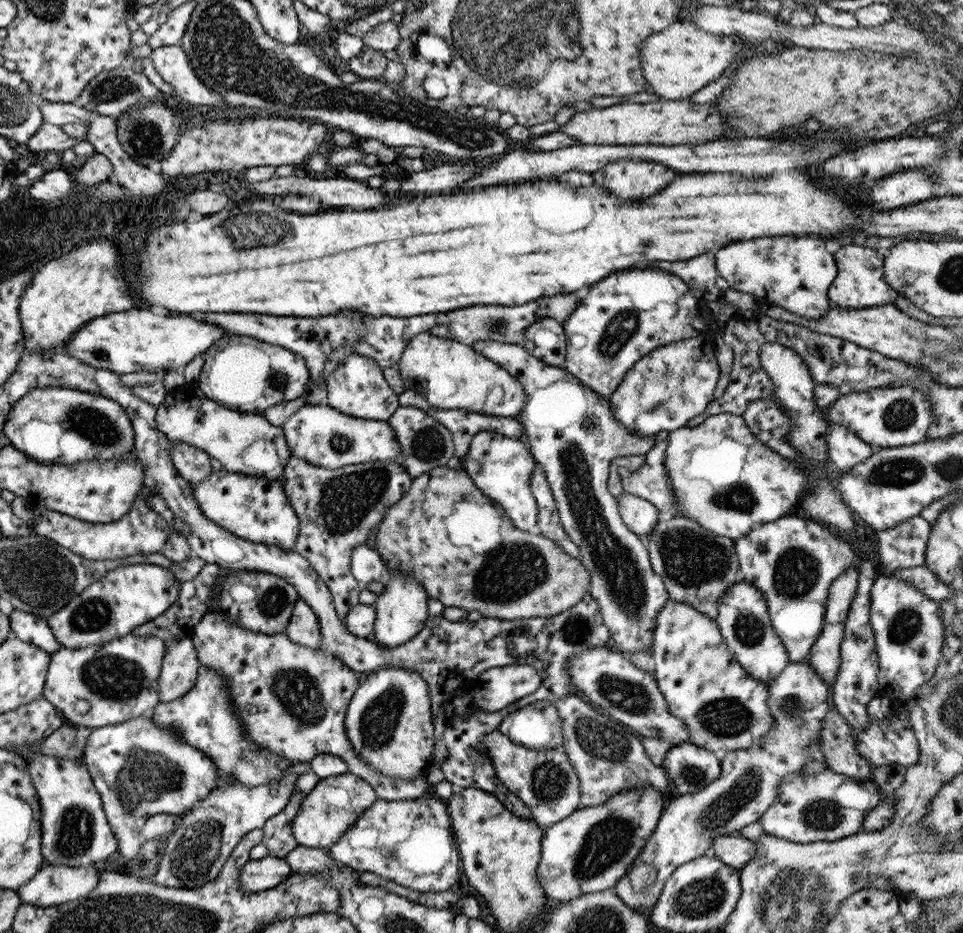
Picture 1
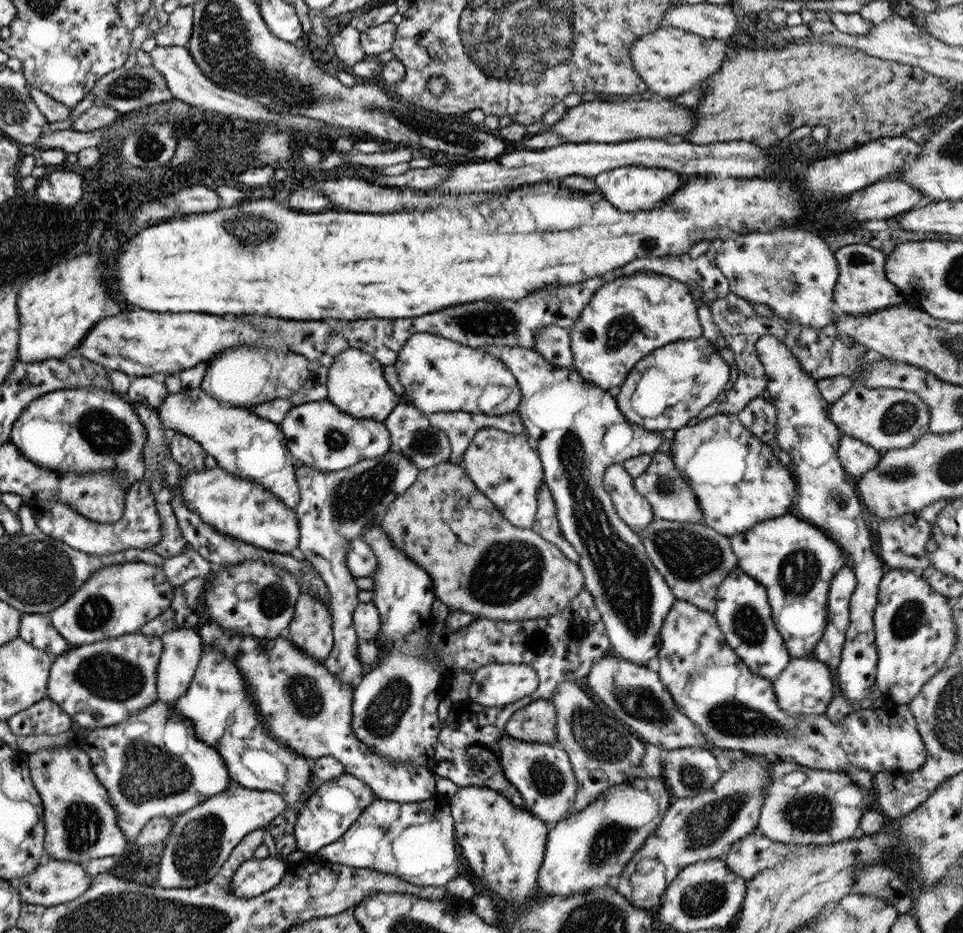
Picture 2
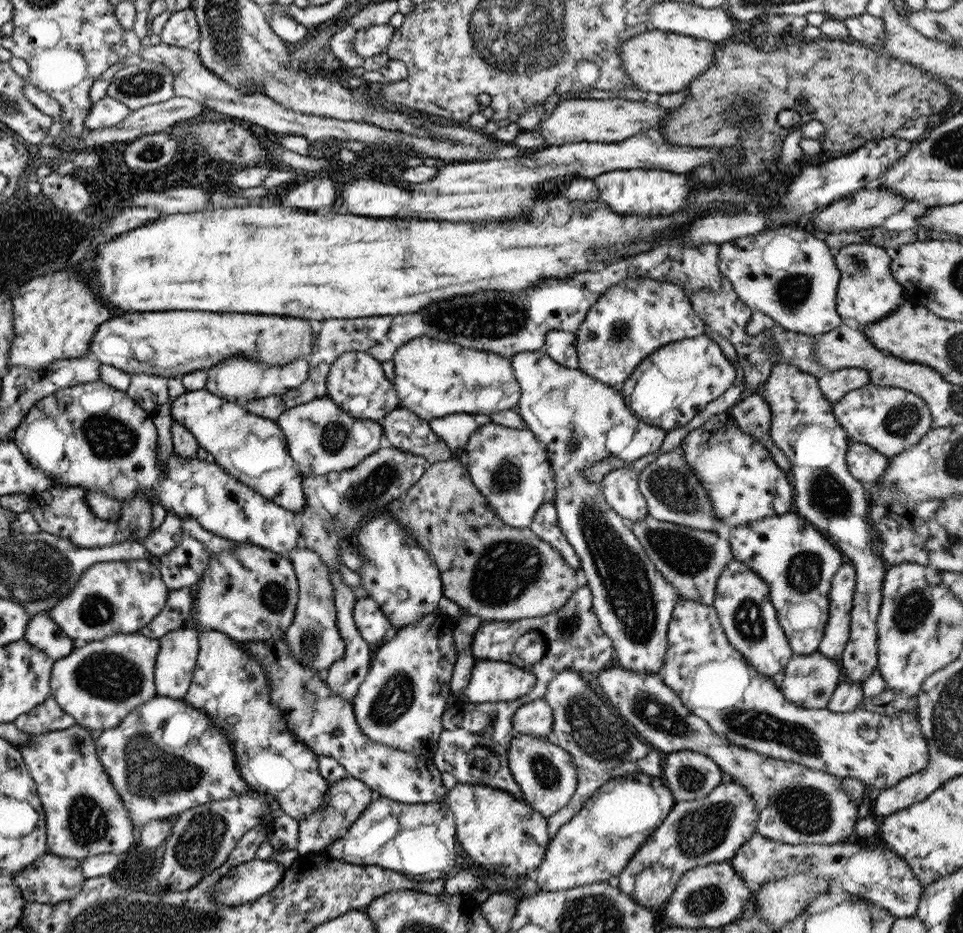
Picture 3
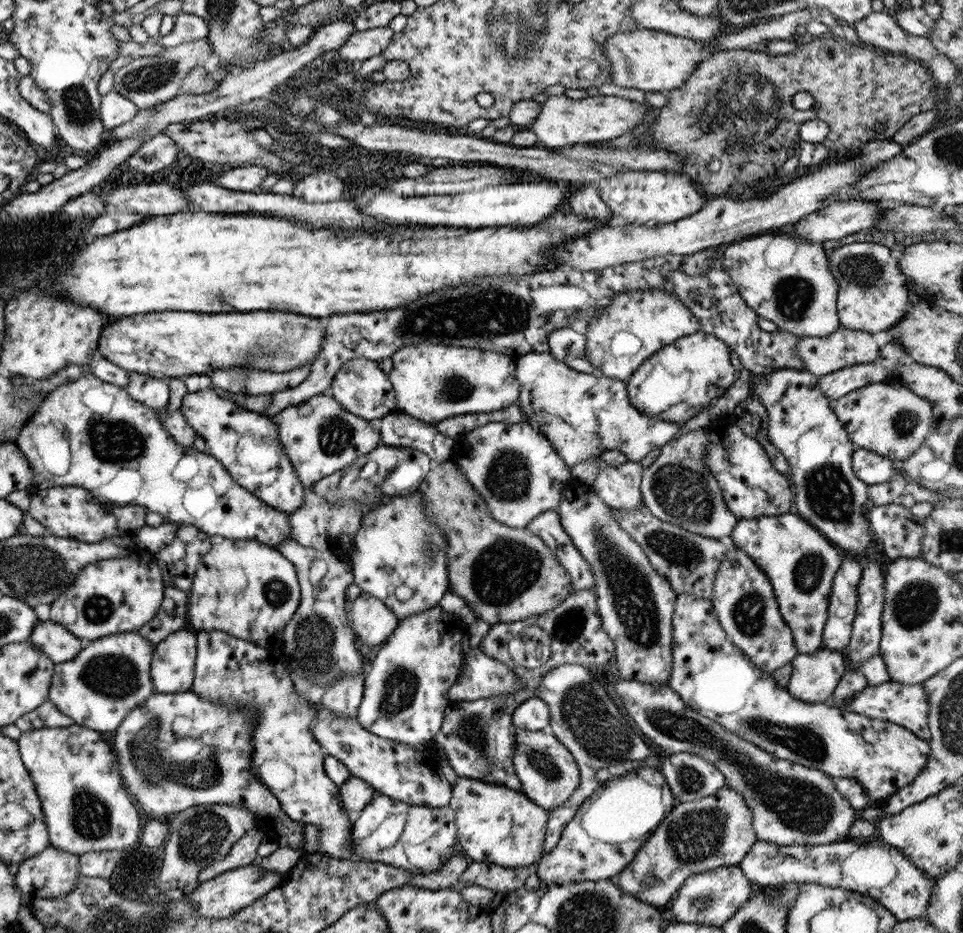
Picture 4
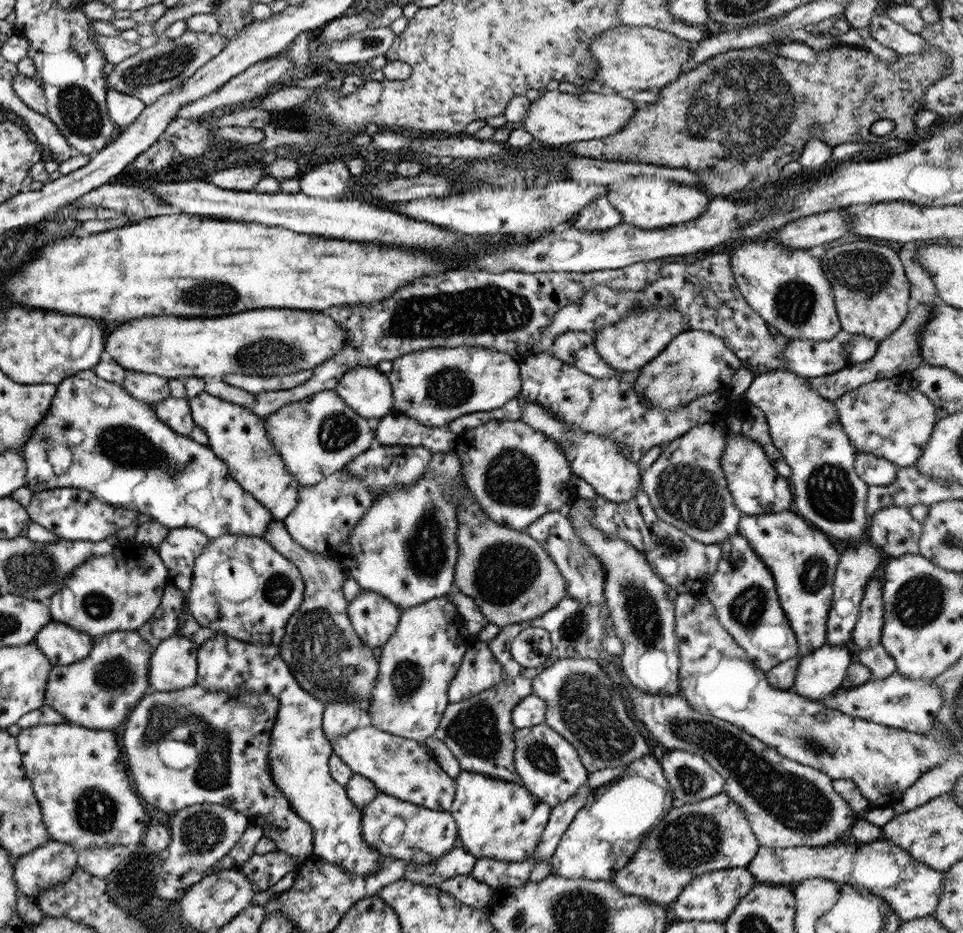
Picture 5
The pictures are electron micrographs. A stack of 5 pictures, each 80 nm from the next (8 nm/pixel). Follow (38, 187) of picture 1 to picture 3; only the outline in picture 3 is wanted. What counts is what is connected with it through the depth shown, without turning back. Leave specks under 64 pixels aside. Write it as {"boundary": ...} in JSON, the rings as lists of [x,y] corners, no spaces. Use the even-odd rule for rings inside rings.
{"boundary":[[[52,172],[39,183],[40,192],[61,210],[78,213],[89,204],[89,193],[73,174],[59,175]]]}

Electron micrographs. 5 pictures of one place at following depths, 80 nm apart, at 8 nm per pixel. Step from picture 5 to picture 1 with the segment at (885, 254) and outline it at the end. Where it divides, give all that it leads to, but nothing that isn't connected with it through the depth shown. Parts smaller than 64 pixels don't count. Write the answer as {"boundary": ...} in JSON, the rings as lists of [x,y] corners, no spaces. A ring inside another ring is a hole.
{"boundary":[[[843,246],[832,254],[837,269],[835,278],[827,287],[827,298],[833,306],[842,309],[862,309],[893,304],[897,293],[884,283],[882,275],[883,255],[863,246]]]}

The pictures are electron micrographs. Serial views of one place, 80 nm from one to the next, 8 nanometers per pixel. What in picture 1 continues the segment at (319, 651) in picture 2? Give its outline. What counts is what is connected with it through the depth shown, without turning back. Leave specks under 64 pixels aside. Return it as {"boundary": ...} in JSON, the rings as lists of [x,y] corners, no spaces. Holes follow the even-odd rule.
{"boundary":[[[300,597],[294,602],[289,622],[285,625],[283,633],[295,644],[308,646],[313,650],[321,649],[316,616]]]}

